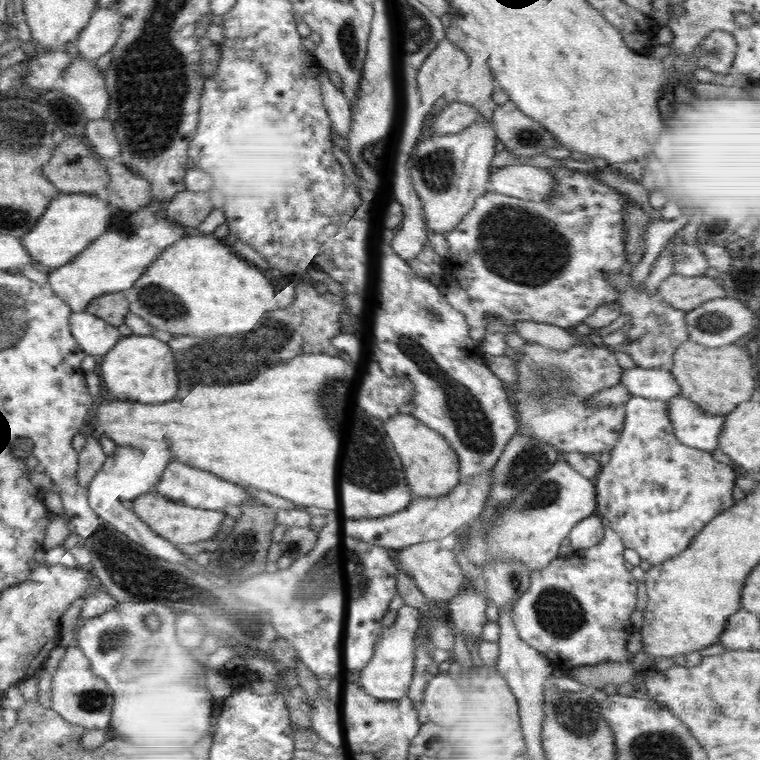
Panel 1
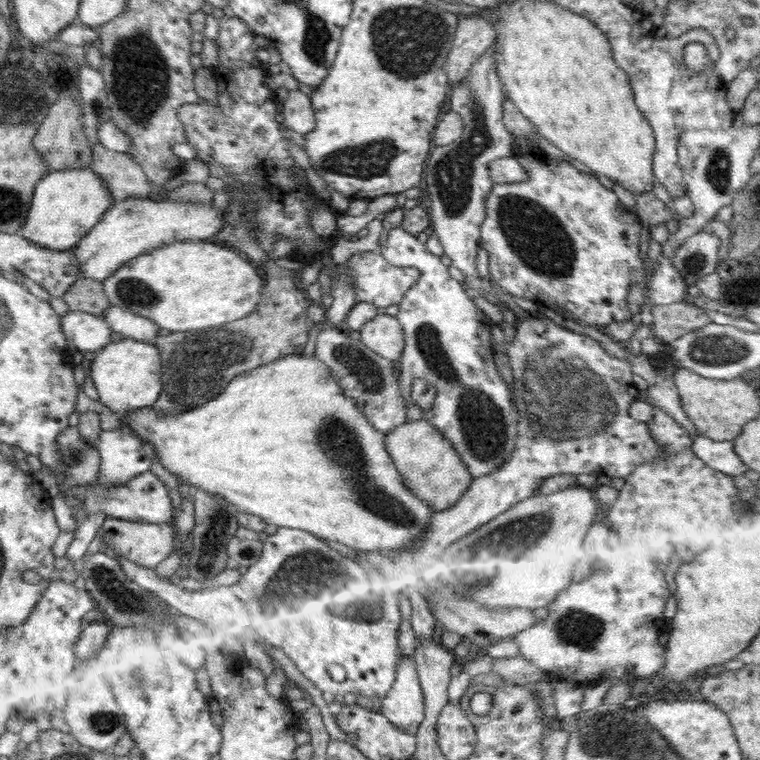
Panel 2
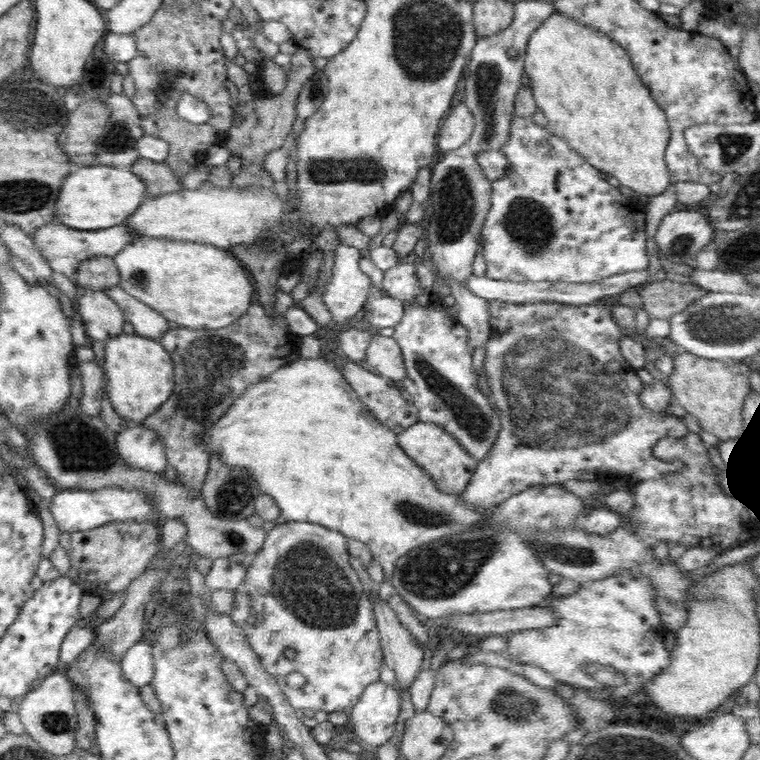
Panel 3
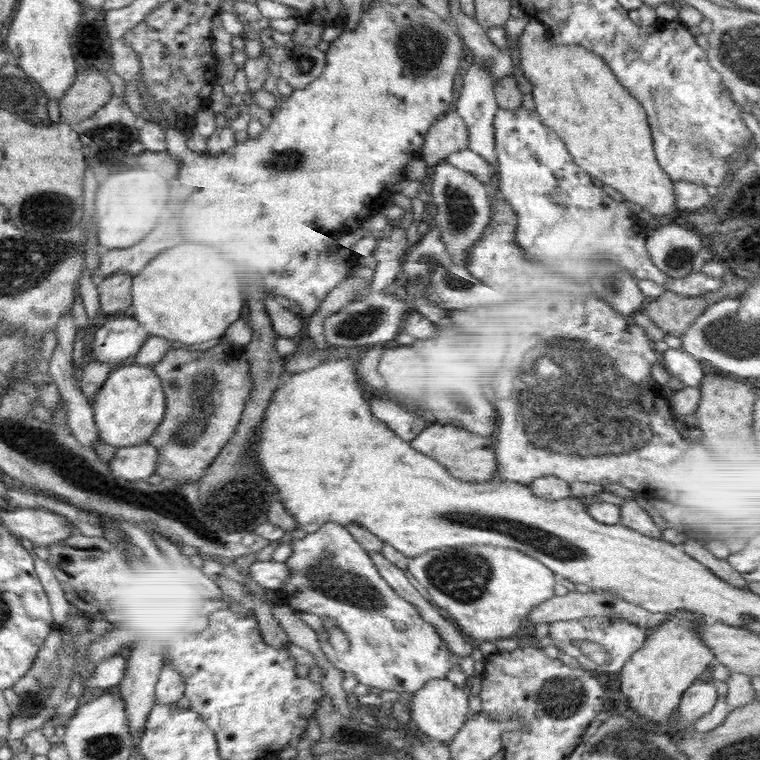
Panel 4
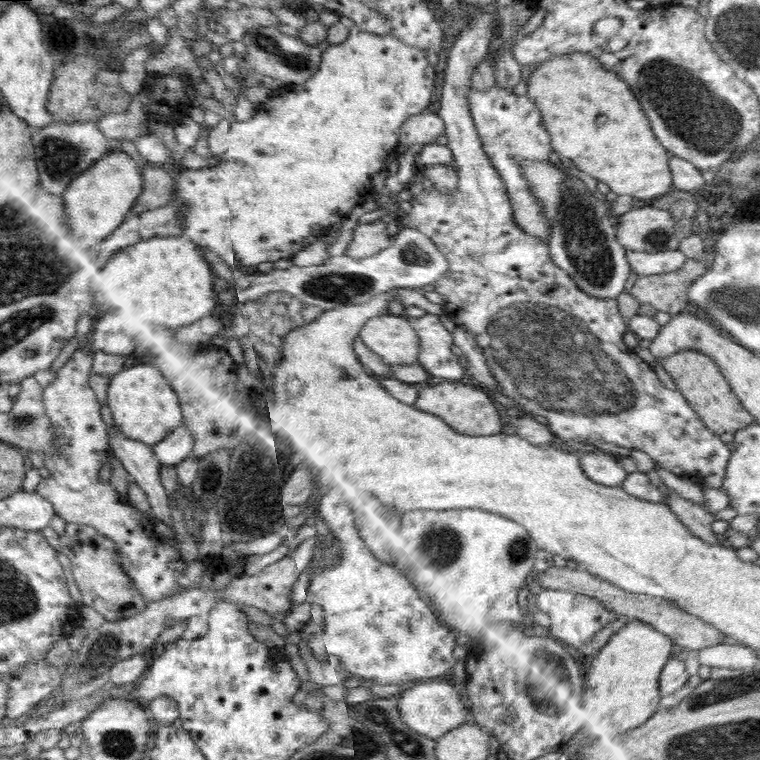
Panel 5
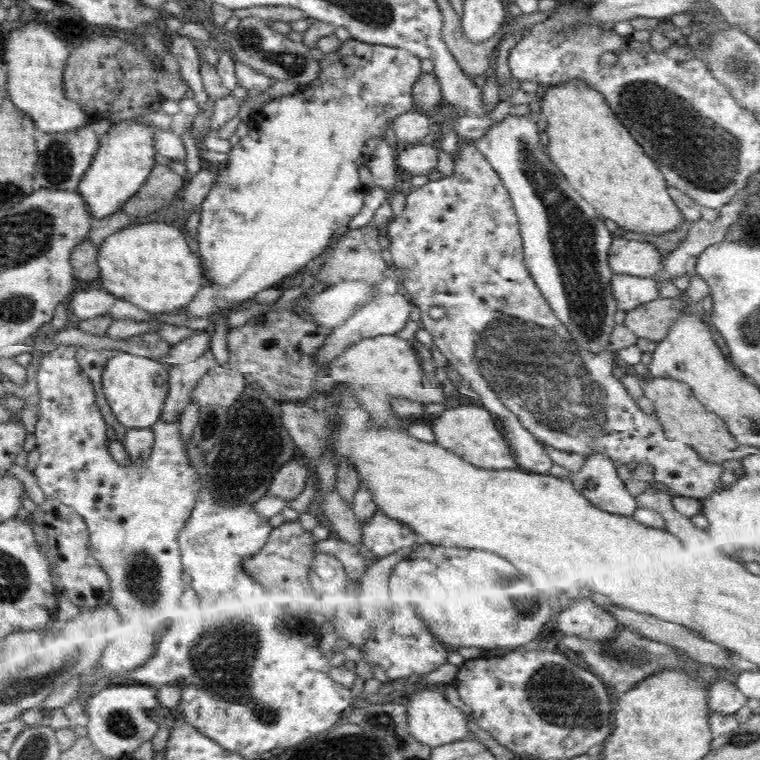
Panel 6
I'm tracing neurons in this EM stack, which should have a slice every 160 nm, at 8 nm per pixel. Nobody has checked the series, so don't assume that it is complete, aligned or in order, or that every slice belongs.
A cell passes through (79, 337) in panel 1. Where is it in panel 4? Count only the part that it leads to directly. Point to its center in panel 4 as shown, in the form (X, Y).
(118, 338)

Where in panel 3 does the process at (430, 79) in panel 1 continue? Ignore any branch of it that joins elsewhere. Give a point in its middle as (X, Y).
(491, 14)

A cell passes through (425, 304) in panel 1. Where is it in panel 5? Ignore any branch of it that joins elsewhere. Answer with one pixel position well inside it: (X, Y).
(436, 357)

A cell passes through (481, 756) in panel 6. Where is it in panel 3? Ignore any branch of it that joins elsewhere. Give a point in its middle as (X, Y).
(425, 739)

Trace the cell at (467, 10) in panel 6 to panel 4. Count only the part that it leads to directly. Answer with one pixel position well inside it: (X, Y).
(577, 409)

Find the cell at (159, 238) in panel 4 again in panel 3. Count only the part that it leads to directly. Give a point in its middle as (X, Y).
(65, 247)

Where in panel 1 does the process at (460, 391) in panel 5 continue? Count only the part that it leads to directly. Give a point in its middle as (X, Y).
(429, 461)

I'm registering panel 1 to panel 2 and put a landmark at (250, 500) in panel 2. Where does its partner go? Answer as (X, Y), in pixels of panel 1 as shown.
(302, 484)

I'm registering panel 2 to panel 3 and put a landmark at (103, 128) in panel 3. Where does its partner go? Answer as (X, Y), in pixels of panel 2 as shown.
(80, 118)

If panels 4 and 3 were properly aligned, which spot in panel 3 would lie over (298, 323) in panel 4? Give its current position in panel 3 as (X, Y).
(299, 316)

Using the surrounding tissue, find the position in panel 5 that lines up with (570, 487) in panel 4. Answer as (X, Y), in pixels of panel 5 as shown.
(562, 448)

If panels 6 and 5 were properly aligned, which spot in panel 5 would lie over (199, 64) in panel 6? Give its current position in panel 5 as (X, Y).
(202, 75)

